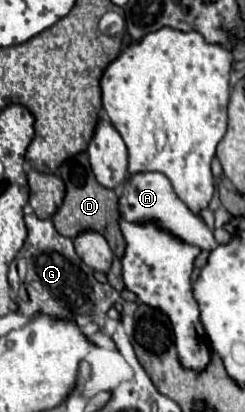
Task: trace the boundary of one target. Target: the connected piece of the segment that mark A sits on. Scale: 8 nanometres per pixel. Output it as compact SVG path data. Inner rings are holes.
M144 171L138 175L128 175L118 189L118 211L120 217L130 223L158 223L162 231L170 231L170 235L174 235L176 239L182 239L184 243L196 245L200 249L212 251L218 245L204 219L200 215L194 215L190 207L186 207L186 203L176 197L168 177L162 173Z

